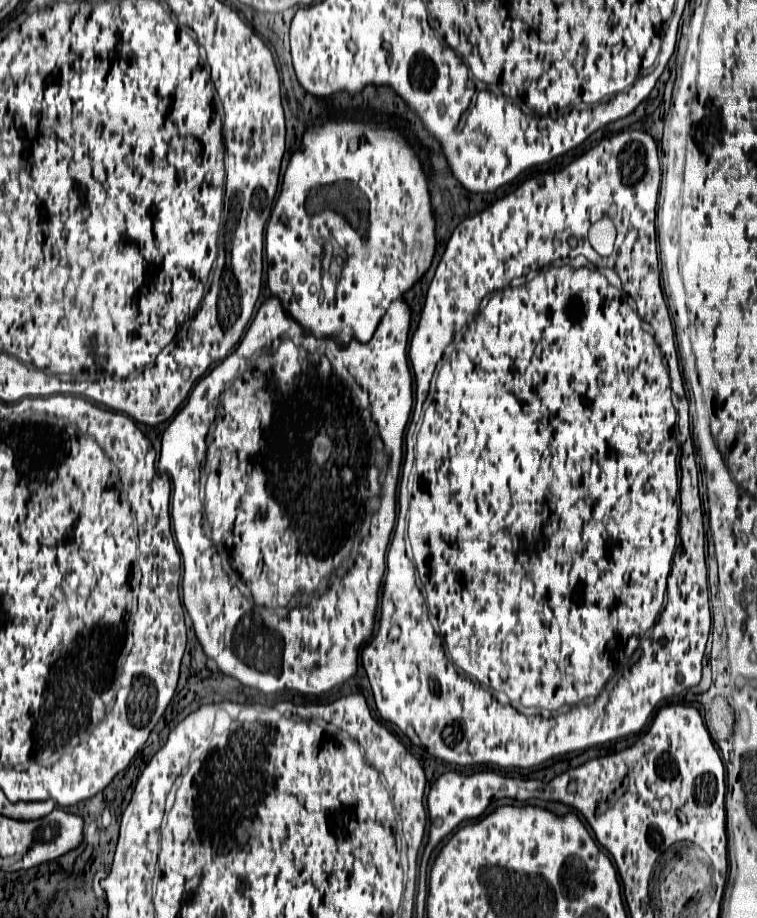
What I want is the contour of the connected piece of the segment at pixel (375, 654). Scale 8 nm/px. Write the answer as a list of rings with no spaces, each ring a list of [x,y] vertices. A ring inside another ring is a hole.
[[[623,130],[606,136],[588,153],[576,158],[563,169],[525,180],[508,195],[484,209],[482,213],[474,215],[472,219],[464,219],[464,223],[460,223],[460,227],[456,227],[456,231],[452,233],[446,245],[446,251],[438,263],[436,275],[430,283],[426,303],[420,315],[420,323],[412,335],[410,351],[408,351],[412,371],[416,377],[416,403],[405,434],[406,452],[402,478],[409,478],[413,473],[412,460],[416,460],[418,485],[410,499],[410,511],[408,511],[408,497],[398,499],[396,529],[386,555],[386,579],[384,579],[384,593],[382,593],[380,627],[372,637],[372,641],[362,651],[362,665],[370,679],[374,701],[382,719],[398,725],[398,729],[416,747],[426,749],[430,755],[438,757],[449,765],[469,766],[476,763],[492,763],[500,767],[526,769],[556,755],[588,749],[588,747],[602,745],[606,741],[634,735],[642,731],[642,727],[656,711],[656,705],[660,701],[678,695],[684,689],[690,689],[700,683],[702,657],[708,641],[708,631],[712,625],[712,615],[708,611],[708,587],[696,587],[696,591],[667,591],[670,563],[676,547],[676,533],[680,535],[684,559],[692,559],[692,563],[684,563],[684,583],[694,583],[694,571],[704,571],[706,537],[704,537],[702,501],[698,495],[696,461],[682,461],[680,521],[678,521],[678,505],[676,505],[678,443],[674,437],[676,409],[670,401],[670,395],[672,391],[676,395],[684,395],[684,387],[682,387],[682,375],[680,375],[680,365],[678,365],[678,355],[674,345],[674,329],[660,289],[660,267],[656,259],[656,235],[654,235],[656,211],[654,209],[658,199],[658,187],[660,187],[660,163],[658,163],[656,143],[648,133]],[[602,217],[610,217],[616,223],[616,229],[620,225],[620,235],[616,239],[616,253],[612,257],[614,261],[612,269],[620,273],[624,291],[634,299],[636,311],[622,299],[620,293],[616,293],[614,287],[608,285],[606,277],[600,271],[596,269],[590,271],[586,267],[572,269],[568,265],[552,267],[554,261],[560,261],[566,257],[572,258],[581,253],[587,256],[587,246],[591,247],[586,244],[588,241],[584,242],[588,239],[588,229],[594,221]],[[530,271],[540,271],[540,273],[532,281],[526,281],[518,287],[510,287],[512,279],[526,277]],[[488,295],[490,295],[490,301],[482,309],[482,301]],[[642,321],[646,321],[654,329],[654,337],[642,329]],[[662,355],[666,357],[668,367],[664,365]],[[638,645],[640,645],[640,659],[634,665],[630,665],[616,679],[616,683],[612,685],[612,691],[608,691],[606,689],[608,679],[614,675],[616,667],[622,667],[628,663],[628,659],[638,649]],[[444,651],[458,669],[452,667]]]

